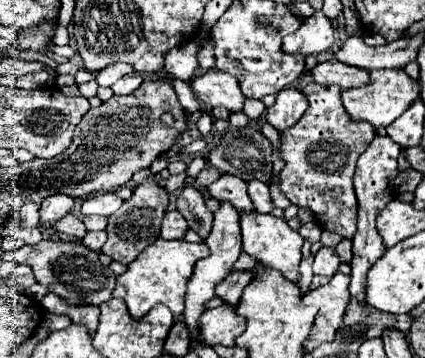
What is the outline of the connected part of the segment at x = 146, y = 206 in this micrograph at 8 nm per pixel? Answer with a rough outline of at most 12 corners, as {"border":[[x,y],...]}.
{"border":[[133,188],[107,218],[103,254],[131,264],[159,238],[167,190]]}

